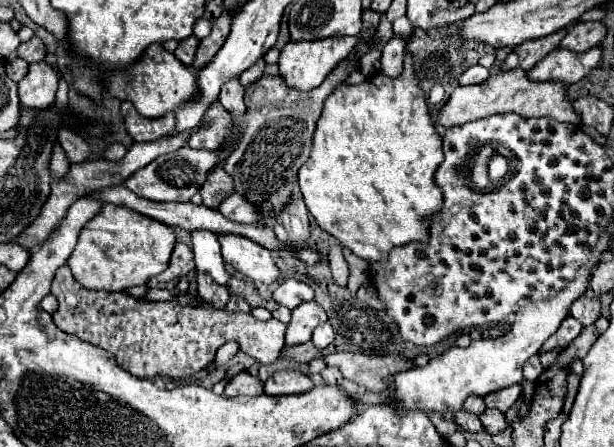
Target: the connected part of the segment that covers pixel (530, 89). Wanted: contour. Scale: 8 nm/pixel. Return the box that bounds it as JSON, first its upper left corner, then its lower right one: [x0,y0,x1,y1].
[439,69,579,129]

